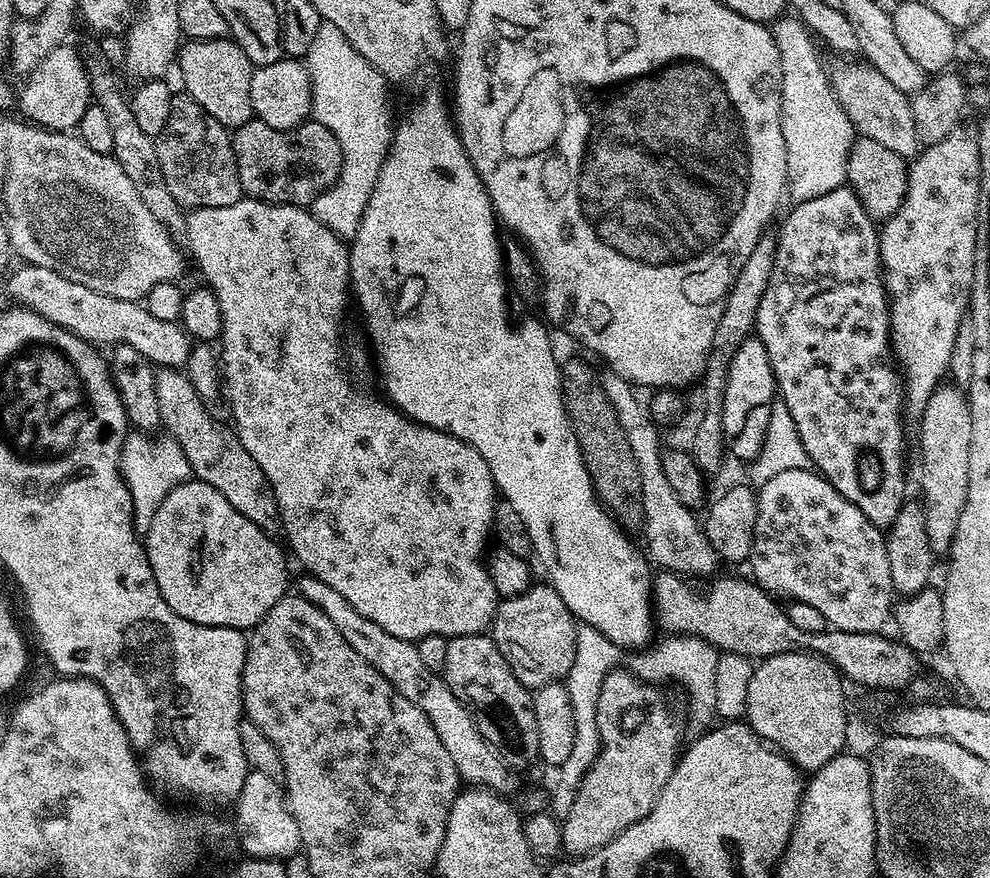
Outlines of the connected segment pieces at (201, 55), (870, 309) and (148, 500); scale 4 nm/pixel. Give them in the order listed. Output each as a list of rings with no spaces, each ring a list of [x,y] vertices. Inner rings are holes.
[[[188,40],[180,45],[178,68],[179,64],[180,80],[188,91],[185,93],[223,128],[235,130],[241,128],[247,120],[253,119],[250,78],[254,66],[235,40]]]
[[[847,186],[829,188],[827,192],[809,195],[806,202],[796,204],[793,212],[784,220],[780,232],[776,236],[776,253],[774,254],[774,274],[770,274],[770,286],[766,286],[766,294],[762,294],[762,306],[758,306],[758,318],[754,329],[755,339],[766,346],[766,354],[770,354],[770,362],[776,379],[776,390],[779,399],[790,410],[794,418],[794,426],[798,426],[798,438],[802,438],[802,446],[806,446],[811,467],[819,475],[842,494],[866,518],[870,518],[873,526],[881,530],[891,528],[898,518],[898,510],[906,502],[904,496],[904,389],[898,383],[898,368],[890,351],[890,314],[888,313],[888,291],[884,288],[884,266],[880,259],[880,233],[877,221],[866,214],[858,194]]]
[[[139,430],[131,433],[130,442],[125,443],[120,452],[120,471],[132,492],[132,515],[136,531],[140,534],[147,533],[158,506],[162,506],[162,498],[166,498],[174,486],[193,475],[192,466],[174,437]]]

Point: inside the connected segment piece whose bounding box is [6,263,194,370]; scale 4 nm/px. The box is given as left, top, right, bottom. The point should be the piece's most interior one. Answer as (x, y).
(98, 319)

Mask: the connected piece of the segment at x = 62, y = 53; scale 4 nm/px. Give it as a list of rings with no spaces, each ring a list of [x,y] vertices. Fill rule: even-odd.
[[[61,46],[50,50],[42,62],[23,81],[24,89],[18,92],[18,112],[25,121],[41,128],[72,130],[79,125],[90,103],[88,75],[75,47]]]

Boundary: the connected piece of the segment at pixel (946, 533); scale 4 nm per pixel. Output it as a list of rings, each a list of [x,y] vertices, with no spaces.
[[[941,383],[930,394],[924,411],[918,417],[920,423],[920,492],[926,518],[926,538],[930,538],[933,553],[951,553],[954,542],[954,530],[958,530],[958,518],[962,518],[962,506],[968,501],[968,483],[970,482],[970,434],[972,419],[968,409],[968,397],[956,384]]]

